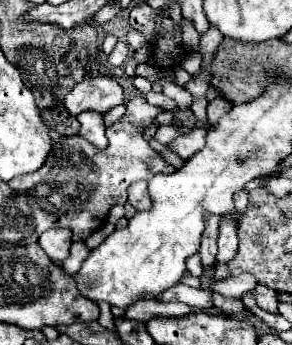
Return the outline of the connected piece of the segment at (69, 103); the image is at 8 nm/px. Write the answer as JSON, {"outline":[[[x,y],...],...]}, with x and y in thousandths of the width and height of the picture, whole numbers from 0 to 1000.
{"outline":[[[377,223],[295,229],[219,281],[219,310],[240,333],[267,333],[281,322],[336,322],[356,328],[418,299],[418,252]]]}

